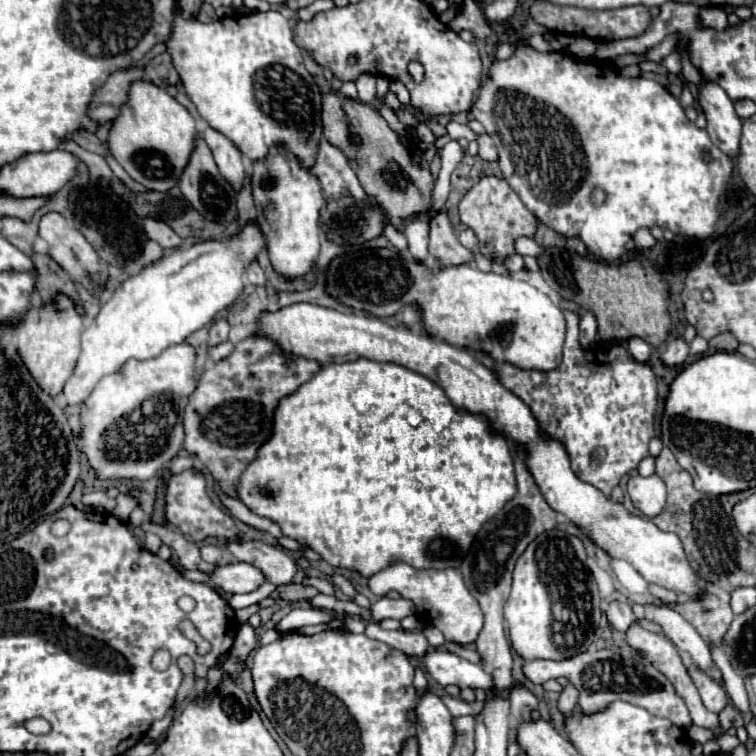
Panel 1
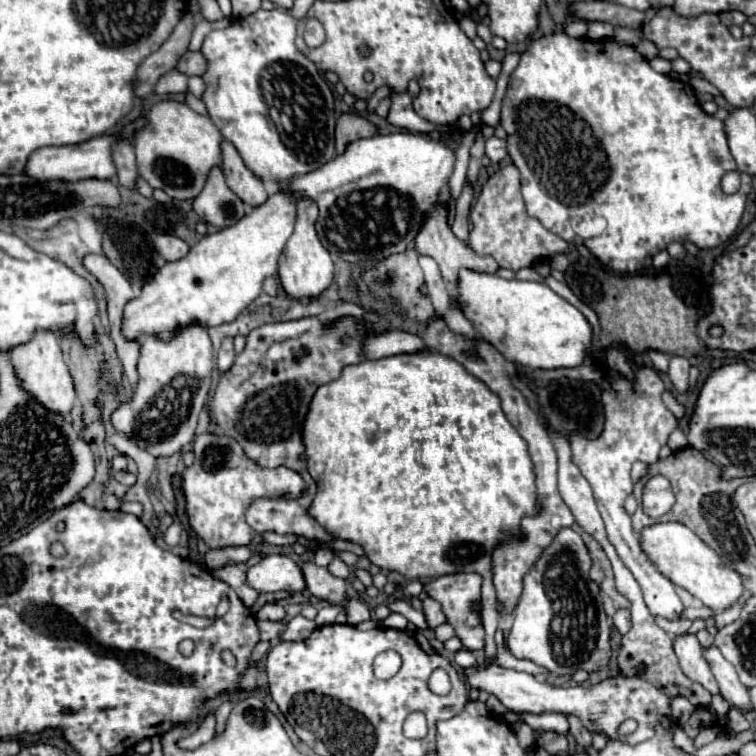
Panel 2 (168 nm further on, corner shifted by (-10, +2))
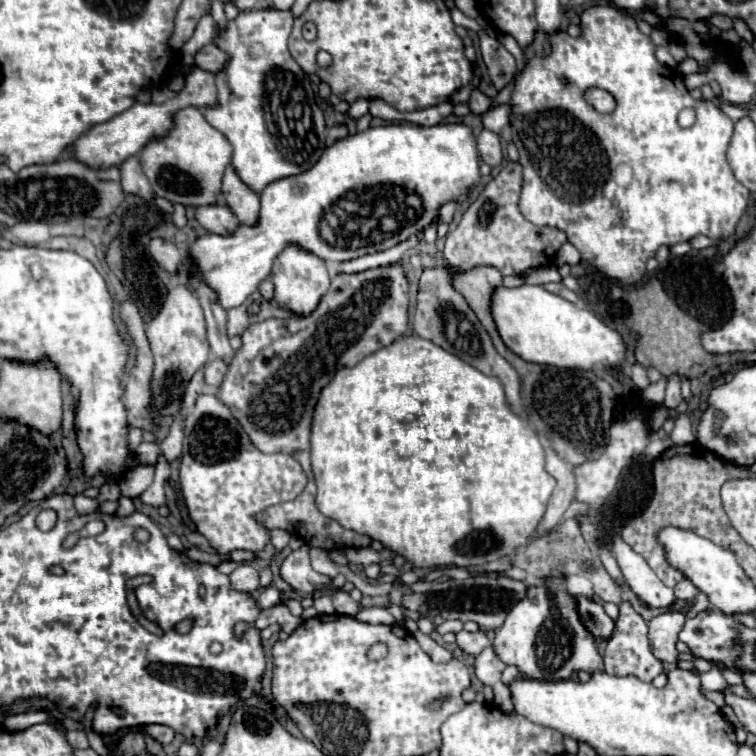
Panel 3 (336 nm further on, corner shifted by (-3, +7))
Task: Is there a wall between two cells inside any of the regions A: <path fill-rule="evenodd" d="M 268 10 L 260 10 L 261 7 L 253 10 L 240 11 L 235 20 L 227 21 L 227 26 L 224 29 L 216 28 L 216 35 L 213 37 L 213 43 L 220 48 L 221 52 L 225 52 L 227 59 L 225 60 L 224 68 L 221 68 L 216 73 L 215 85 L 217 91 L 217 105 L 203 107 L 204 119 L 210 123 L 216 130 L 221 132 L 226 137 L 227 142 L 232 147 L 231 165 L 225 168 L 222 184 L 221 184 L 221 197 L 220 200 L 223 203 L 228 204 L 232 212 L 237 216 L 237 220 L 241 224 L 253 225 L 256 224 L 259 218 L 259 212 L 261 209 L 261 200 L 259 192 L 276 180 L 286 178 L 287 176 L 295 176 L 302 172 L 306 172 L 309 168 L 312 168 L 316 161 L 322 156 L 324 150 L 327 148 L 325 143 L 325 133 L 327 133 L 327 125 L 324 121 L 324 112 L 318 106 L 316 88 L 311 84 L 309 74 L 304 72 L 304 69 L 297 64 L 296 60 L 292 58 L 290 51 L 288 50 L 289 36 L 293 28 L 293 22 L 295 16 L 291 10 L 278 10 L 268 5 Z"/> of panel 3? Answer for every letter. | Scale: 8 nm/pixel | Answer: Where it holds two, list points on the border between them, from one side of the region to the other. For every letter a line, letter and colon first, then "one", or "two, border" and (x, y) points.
A: two, border (231, 165), (235, 173), (251, 189), (258, 193)

